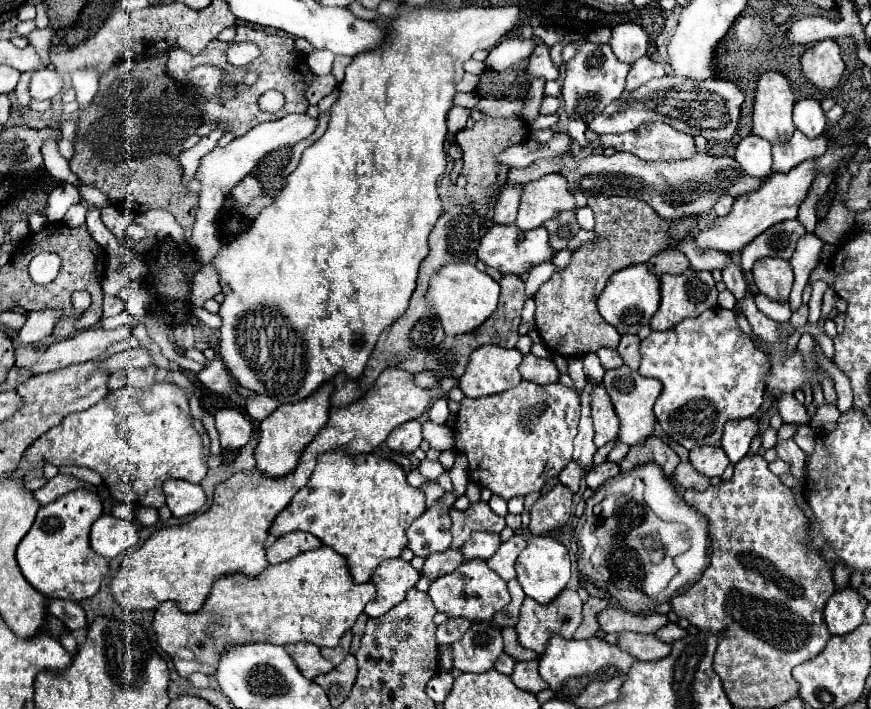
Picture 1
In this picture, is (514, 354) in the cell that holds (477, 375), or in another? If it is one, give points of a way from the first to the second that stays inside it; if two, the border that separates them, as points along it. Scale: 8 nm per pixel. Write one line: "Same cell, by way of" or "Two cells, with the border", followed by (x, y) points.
Same cell, by way of (480, 375)

